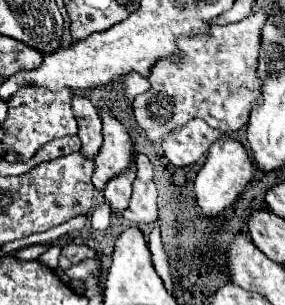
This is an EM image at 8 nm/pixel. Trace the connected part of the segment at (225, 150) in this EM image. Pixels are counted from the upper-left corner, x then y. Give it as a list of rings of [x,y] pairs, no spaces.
[[[220,137],[220,141],[216,141],[216,145],[212,145],[212,149],[208,151],[206,163],[200,169],[196,183],[194,183],[198,217],[202,217],[202,219],[220,217],[220,213],[236,201],[236,197],[240,195],[244,185],[248,185],[252,181],[252,175],[254,175],[254,167],[250,163],[250,157],[248,157],[244,145],[234,141],[232,137]]]

